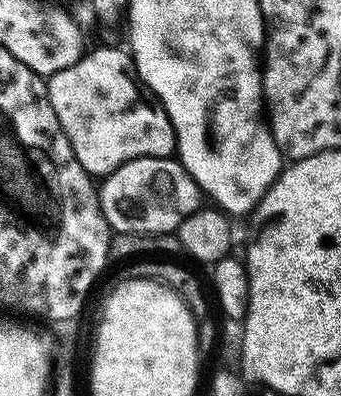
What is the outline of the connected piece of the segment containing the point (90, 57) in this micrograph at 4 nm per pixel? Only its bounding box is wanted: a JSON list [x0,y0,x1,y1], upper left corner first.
[47,48,177,178]

